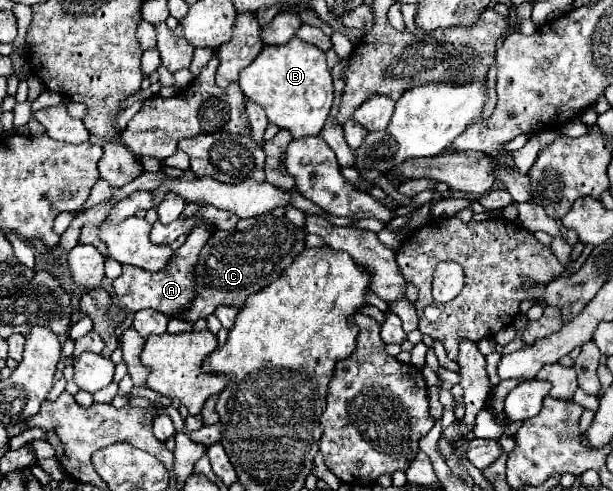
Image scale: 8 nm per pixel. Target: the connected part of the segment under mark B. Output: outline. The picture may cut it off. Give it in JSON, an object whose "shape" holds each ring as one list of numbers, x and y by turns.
{"shape":[[292,38,284,46,264,46,258,58,240,72,238,84,248,100,266,110,272,124,290,130,294,138,318,136,334,100,332,76,324,52,298,38]]}

